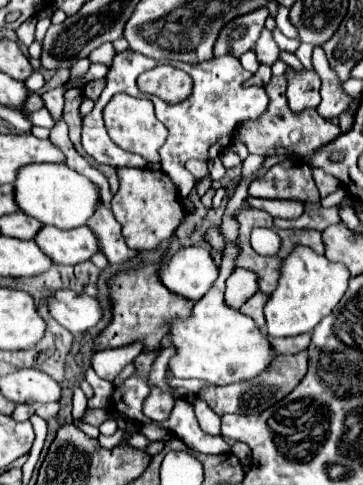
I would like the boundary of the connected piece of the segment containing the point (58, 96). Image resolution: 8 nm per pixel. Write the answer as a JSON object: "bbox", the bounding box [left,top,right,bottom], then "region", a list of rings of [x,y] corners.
{"bbox":[42,86,64,124],"region":[[[58,86],[58,88],[46,90],[46,92],[42,94],[44,104],[46,104],[46,108],[48,108],[48,112],[52,114],[52,118],[54,118],[56,124],[58,124],[60,118],[62,118],[62,106],[64,106],[64,96],[62,96],[62,92],[64,92],[64,86]]]}

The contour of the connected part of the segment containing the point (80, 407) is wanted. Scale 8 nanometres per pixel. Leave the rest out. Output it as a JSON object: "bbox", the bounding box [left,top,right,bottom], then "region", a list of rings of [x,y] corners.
{"bbox":[72,390,88,420],"region":[[[74,390],[74,398],[72,398],[72,402],[74,402],[72,416],[74,416],[74,420],[80,420],[80,418],[84,416],[84,410],[86,410],[86,402],[88,402],[88,398],[84,396],[82,390]]]}

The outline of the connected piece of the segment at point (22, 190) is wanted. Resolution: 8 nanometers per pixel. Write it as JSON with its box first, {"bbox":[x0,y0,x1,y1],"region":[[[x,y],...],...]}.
{"bbox":[14,164,100,230],"region":[[[26,164],[20,172],[16,172],[14,186],[16,204],[24,214],[40,220],[40,224],[52,224],[62,230],[84,226],[94,214],[100,198],[96,186],[66,164]]]}

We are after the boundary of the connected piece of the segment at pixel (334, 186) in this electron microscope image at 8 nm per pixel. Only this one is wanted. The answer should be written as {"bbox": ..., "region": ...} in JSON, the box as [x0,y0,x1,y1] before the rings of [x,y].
{"bbox":[312,170,340,198],"region":[[[312,170],[312,174],[314,174],[314,182],[320,190],[320,198],[324,198],[324,196],[328,196],[340,188],[340,182],[334,176],[324,174],[322,170]]]}

